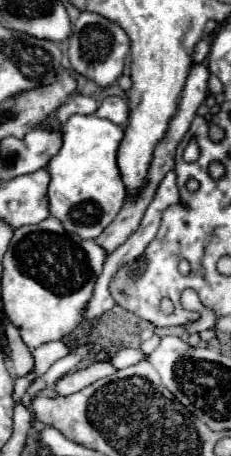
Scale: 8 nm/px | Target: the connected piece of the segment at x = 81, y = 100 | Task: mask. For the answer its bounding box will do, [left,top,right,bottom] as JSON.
[55,95,97,123]

